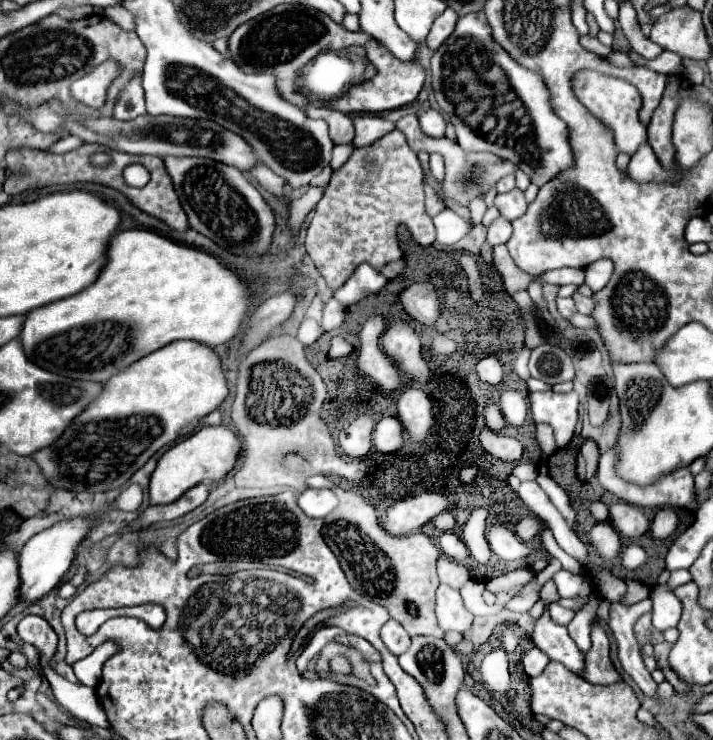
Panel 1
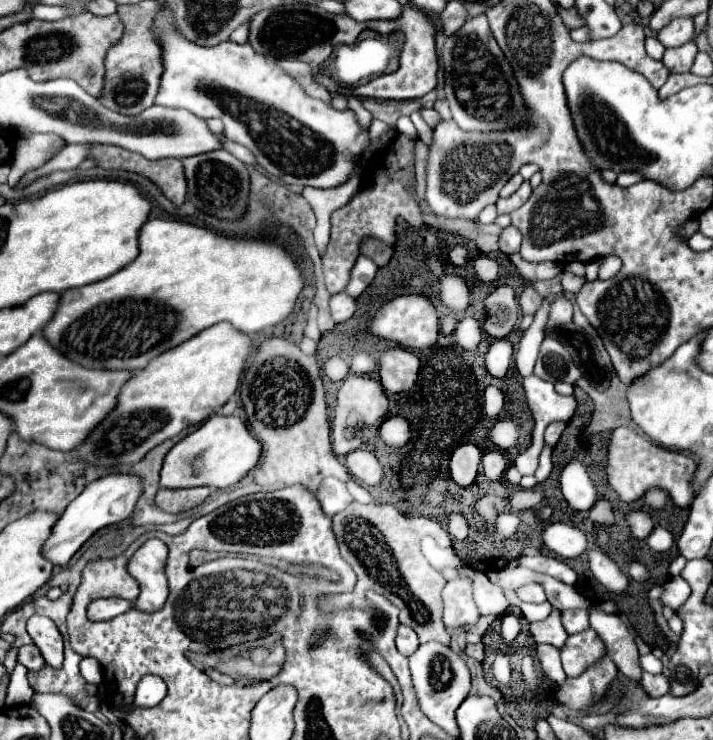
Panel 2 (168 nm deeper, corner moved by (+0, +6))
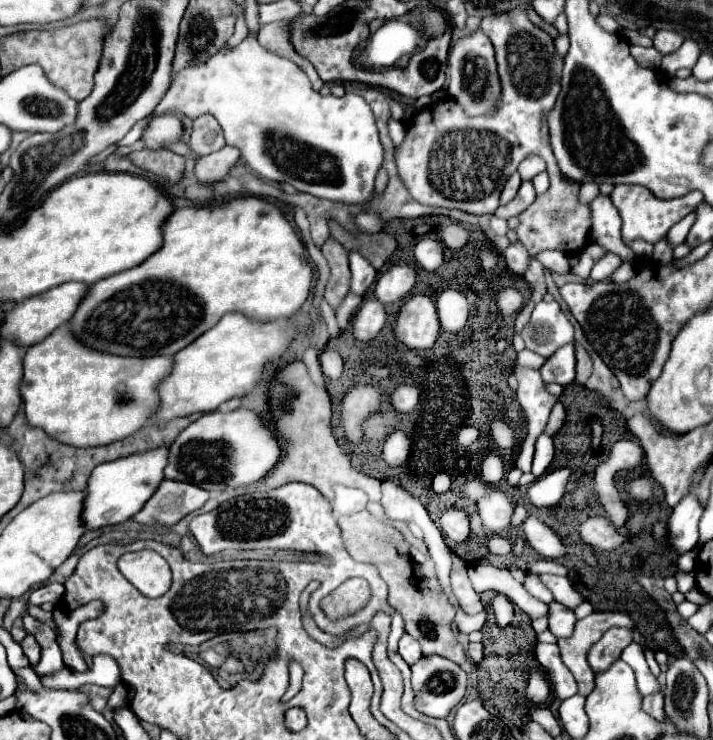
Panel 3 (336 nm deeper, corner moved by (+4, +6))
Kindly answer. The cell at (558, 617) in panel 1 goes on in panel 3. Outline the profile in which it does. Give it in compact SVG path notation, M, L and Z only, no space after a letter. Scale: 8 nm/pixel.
M540 575L542 583L548 585L548 589L554 593L554 599L570 609L578 607L584 599L582 595L578 595L578 591L572 587L572 583L568 581L568 577L558 577L558 575Z

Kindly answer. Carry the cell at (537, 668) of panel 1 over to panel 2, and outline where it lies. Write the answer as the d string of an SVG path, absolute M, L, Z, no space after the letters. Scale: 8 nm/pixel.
M538 645L536 647L536 661L540 663L540 669L544 673L544 677L548 677L550 681L562 683L566 679L566 673L560 665L560 651L552 645Z

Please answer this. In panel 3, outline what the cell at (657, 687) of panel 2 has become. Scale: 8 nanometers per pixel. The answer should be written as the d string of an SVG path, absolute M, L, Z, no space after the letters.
M658 691L658 693L650 695L650 697L646 697L644 703L642 703L642 707L644 707L644 711L646 711L648 715L652 715L654 719L658 719L658 721L666 719L666 715L664 715L664 699L662 699L662 691Z

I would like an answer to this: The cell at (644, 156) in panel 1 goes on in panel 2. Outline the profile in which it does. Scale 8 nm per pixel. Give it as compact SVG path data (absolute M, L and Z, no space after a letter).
M622 171L622 173L618 175L616 183L618 183L618 185L622 185L622 187L628 187L628 185L638 183L640 179L644 179L644 175L642 175L642 173L636 173L636 171Z

